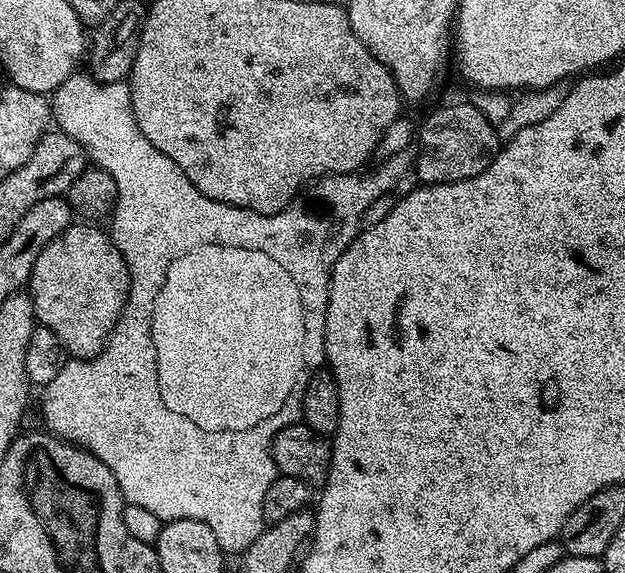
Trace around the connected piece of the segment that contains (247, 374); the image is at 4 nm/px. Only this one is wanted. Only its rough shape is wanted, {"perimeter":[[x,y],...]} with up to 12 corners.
{"perimeter":[[77,70],[55,127],[116,183],[128,301],[47,431],[226,554],[325,363],[276,220],[206,198]]}

